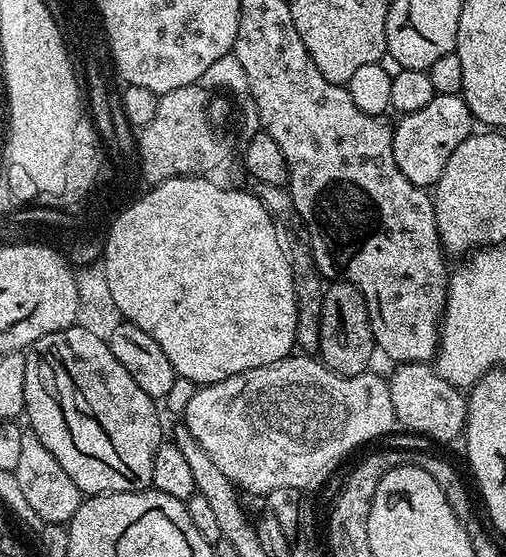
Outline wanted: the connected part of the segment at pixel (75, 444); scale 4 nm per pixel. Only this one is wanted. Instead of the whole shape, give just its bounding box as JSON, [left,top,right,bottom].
[25,325,164,497]

